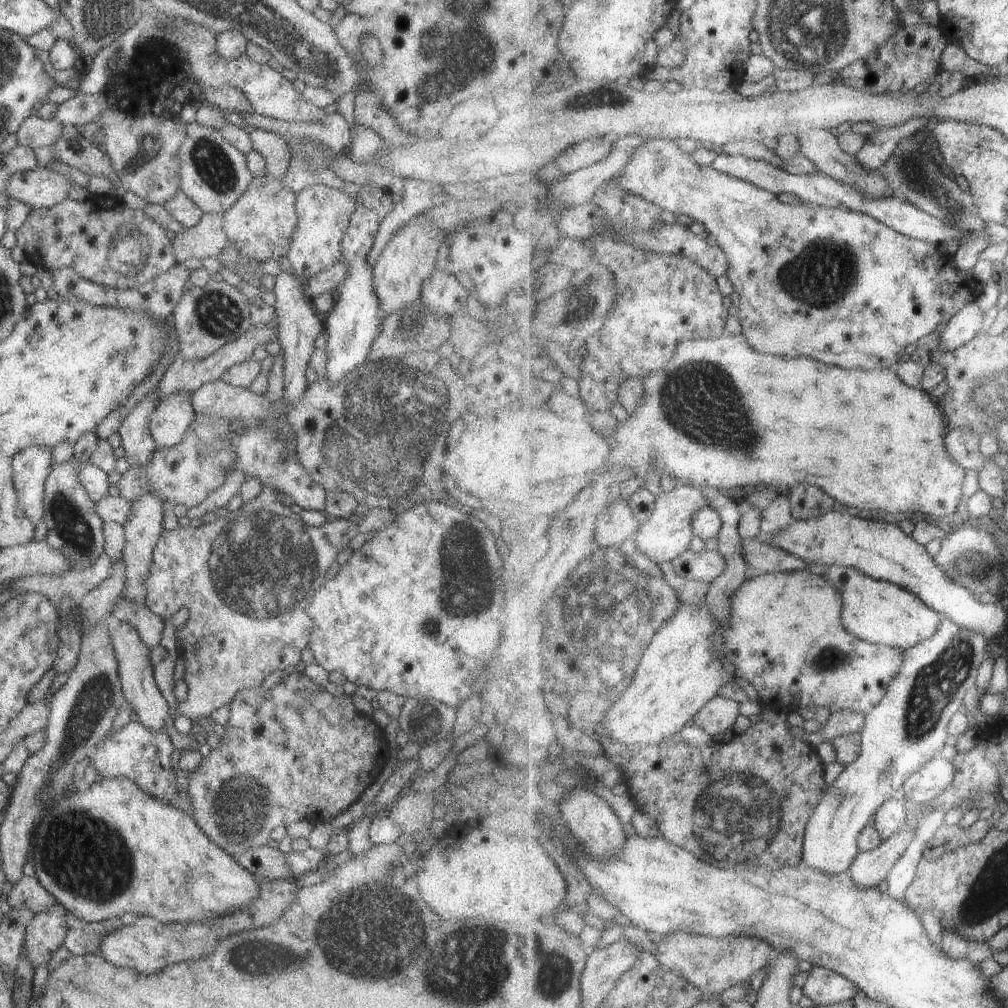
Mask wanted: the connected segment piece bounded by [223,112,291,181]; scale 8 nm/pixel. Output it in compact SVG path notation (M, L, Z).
M223 112L224 118L244 130L250 137L252 148L266 160L265 172L276 180L282 180L291 161L288 143L284 137L250 126L236 112Z

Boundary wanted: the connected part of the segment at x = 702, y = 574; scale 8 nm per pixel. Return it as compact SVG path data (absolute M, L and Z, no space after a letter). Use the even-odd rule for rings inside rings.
M708 549L700 552L688 550L688 552L673 560L672 563L675 572L679 576L689 580L700 580L701 582L710 583L718 580L728 568L726 558L722 556L719 550L711 551Z

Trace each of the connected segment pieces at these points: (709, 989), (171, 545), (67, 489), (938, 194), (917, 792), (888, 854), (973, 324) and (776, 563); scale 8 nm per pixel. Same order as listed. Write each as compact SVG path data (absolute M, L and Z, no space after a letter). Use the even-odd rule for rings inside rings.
M688 932L668 935L657 944L657 957L668 972L684 976L692 986L701 988L706 996L722 994L738 984L745 985L750 978L768 966L776 950L770 942L754 936L718 938Z
M262 485L262 492L258 498L250 500L245 504L237 504L230 508L229 514L214 520L207 525L200 525L197 528L180 528L179 526L172 530L162 530L158 544L154 546L152 552L152 562L150 562L150 572L146 578L146 600L145 606L149 608L161 620L166 620L170 624L172 616L178 613L182 608L190 610L190 619L184 626L174 626L176 630L176 644L178 644L178 657L184 659L184 682L188 685L188 698L184 702L179 701L175 708L180 708L180 713L188 718L198 716L208 716L214 710L231 704L234 695L244 689L250 689L262 686L264 679L272 672L284 671L288 666L296 666L302 662L302 651L309 646L309 636L312 632L314 621L305 613L305 607L312 603L312 598L322 584L325 583L325 576L328 568L332 566L335 555L341 550L348 547L350 540L359 533L359 528L350 521L350 519L332 519L329 518L321 527L314 528L308 526L298 515L294 514L289 507L280 502L282 496L280 492ZM206 668L215 668L216 678L210 677L206 680Z
M74 456L65 463L51 466L44 484L44 517L43 522L48 528L46 542L60 550L74 564L74 571L90 568L97 557L104 552L103 520L96 514L95 503L88 498L84 486L78 480L80 460Z
M920 130L912 138L908 137L900 142L896 152L888 160L886 168L880 170L878 174L882 174L884 178L890 180L898 198L919 206L932 216L946 219L953 225L959 224L960 245L954 254L954 260L956 260L958 268L966 271L972 270L979 255L993 243L992 236L988 231L996 225L985 222L975 213L968 192L960 188L960 184L956 182L956 172L945 159L942 160L940 150L938 140Z
M939 756L914 773L906 783L903 795L913 804L932 802L946 791L946 788L952 786L955 778L956 768L953 761Z
M904 831L881 843L875 851L863 851L851 868L851 875L862 888L879 888L887 882L894 865L904 856L914 834Z
M976 302L964 308L944 328L939 349L942 352L956 354L962 347L968 346L977 338L976 334L982 331L984 316Z
M753 539L752 542L742 544L742 552L750 569L756 572L795 572L807 570L808 562L797 558L781 548L774 548L768 540Z

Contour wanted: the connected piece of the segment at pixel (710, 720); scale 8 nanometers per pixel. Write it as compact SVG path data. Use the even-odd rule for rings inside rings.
M718 695L708 702L708 706L698 714L694 722L702 730L708 730L708 734L718 738L726 730L732 730L738 718L740 718L740 703Z

